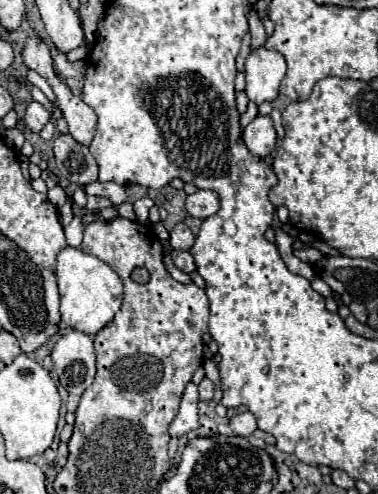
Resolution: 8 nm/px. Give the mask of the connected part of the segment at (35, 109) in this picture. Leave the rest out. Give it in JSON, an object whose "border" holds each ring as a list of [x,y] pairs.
{"border":[[[32,102],[26,110],[26,116],[24,116],[24,122],[26,126],[32,130],[32,132],[40,132],[44,128],[44,124],[50,120],[50,112],[38,104],[38,102]]]}

